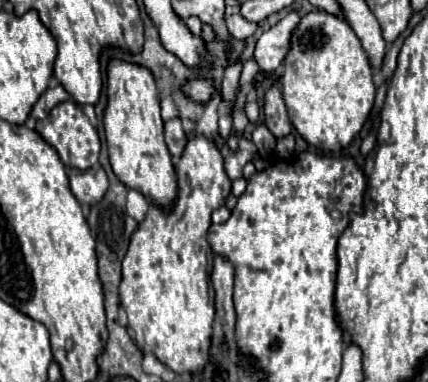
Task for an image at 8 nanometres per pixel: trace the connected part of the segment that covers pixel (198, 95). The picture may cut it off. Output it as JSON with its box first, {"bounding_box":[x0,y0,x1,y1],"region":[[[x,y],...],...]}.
{"bounding_box":[183,79,213,101],"region":[[[197,79],[197,81],[185,83],[183,91],[185,91],[193,101],[209,101],[209,99],[211,99],[211,93],[213,93],[213,85],[211,85],[211,81]]]}

